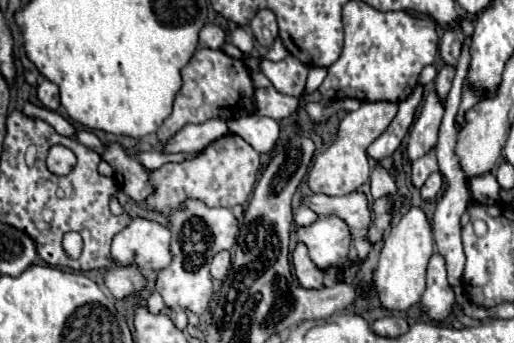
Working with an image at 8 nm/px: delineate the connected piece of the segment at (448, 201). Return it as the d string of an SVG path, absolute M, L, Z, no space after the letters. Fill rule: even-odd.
M469 37L463 41L461 47L461 55L457 61L457 73L453 79L453 87L445 99L445 117L441 123L441 131L439 131L439 141L437 141L437 159L439 159L439 171L443 173L443 177L447 179L447 191L441 197L435 215L433 215L433 233L435 233L435 247L437 253L443 255L445 265L447 265L447 275L449 275L449 283L451 285L461 285L461 275L463 275L463 267L465 267L465 253L461 251L461 225L459 219L465 213L465 203L469 201L469 187L467 187L467 177L459 167L457 155L455 155L455 141L457 141L457 129L455 129L455 113L461 101L461 83L465 81L465 71L469 69Z

